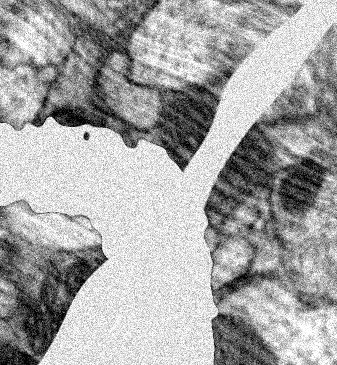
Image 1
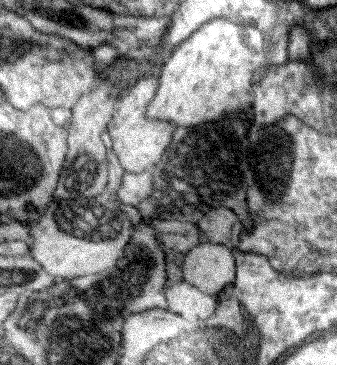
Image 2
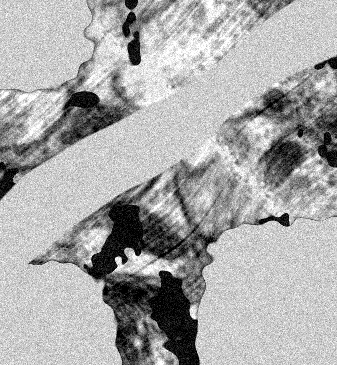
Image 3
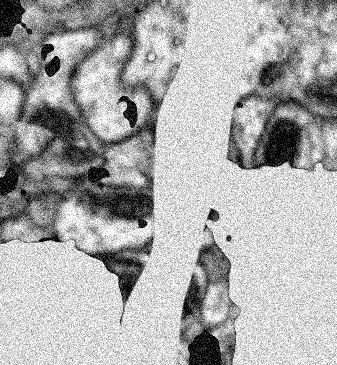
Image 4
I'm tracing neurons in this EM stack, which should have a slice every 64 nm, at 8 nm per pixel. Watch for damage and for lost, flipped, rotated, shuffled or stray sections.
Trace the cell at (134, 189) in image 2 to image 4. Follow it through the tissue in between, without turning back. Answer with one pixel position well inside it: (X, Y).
(136, 161)

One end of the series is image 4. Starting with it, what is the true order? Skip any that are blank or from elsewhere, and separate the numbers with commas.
4, 3, 1, 2

